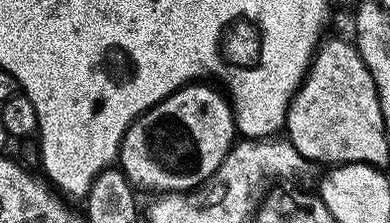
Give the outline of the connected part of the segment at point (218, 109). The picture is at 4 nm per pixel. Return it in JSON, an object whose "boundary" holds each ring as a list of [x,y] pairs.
{"boundary":[[[193,82],[175,92],[173,96],[139,116],[120,143],[119,167],[137,189],[153,188],[156,194],[169,192],[194,192],[204,187],[216,171],[224,165],[224,159],[238,140],[236,114],[232,111],[229,97],[223,91],[207,88],[207,83]]]}

